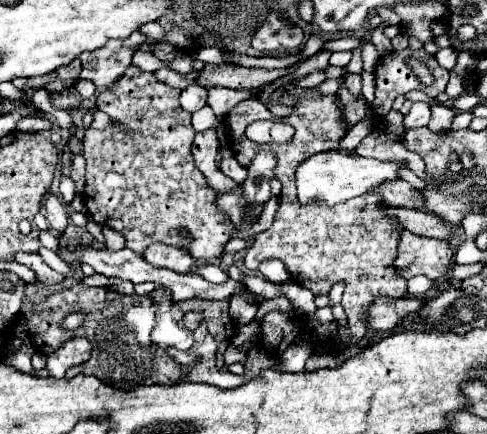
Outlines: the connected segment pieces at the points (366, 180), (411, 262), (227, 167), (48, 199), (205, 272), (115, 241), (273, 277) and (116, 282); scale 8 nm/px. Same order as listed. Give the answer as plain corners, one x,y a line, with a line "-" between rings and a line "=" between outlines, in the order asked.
339,150
321,152
299,164
297,174
295,174
297,176
297,198
305,206
307,204
333,206
339,202
347,202
355,196
369,192
383,180
397,178
399,168
401,168
399,162
381,162
381,160
373,160
373,158
349,156
347,152
339,152
=
403,230
399,236
399,248
393,268
407,280
417,276
419,272
431,280
437,280
447,274
451,258
453,250
447,240
421,238
=
223,150
221,154
223,154
223,162
221,162
221,166
219,166
221,172
223,172
225,176
233,178
237,184
243,184
243,182
245,182
245,176
247,176
247,170
235,160
235,156
233,156
231,150
=
49,192
49,194
45,196
43,208
45,208
45,216
47,216
47,220
49,220
49,226
55,228
55,230
59,230
59,232
63,232
65,226
69,224
69,216
67,216
67,212
65,212
65,206
63,206
61,198
=
207,264
207,266
201,266
201,268
199,268
199,274
201,274
205,280
213,282
213,284
221,284
221,282
227,282
227,280
229,280
227,272
223,272
217,264
=
103,228
103,234
105,234
105,244
107,248
111,250
119,250
121,248
121,234
111,230
111,228
=
267,260
267,262
263,262
261,272
273,284
283,284
283,282
287,282
291,278
281,260
=
109,278
109,288
113,288
115,292
121,292
121,294
133,294
133,282
127,282
127,280
121,280
121,278

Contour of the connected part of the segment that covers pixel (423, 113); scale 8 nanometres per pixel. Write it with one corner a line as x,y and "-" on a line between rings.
415,102
409,110
409,114
405,116
405,128
423,128
429,124
429,104
425,102

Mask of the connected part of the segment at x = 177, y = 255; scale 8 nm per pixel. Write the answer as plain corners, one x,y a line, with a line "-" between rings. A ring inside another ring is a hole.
151,244
143,252
143,258
157,268
169,268
173,272
191,272
191,266
195,262
183,248
165,244

